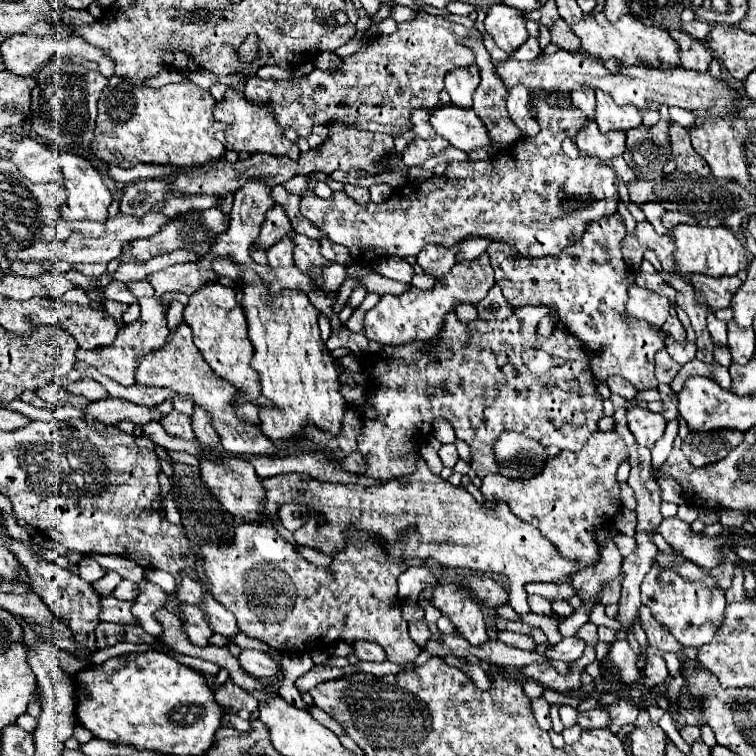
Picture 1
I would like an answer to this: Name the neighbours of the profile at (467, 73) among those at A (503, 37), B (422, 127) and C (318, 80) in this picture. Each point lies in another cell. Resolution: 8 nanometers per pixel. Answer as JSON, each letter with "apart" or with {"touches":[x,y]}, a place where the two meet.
{"A":"apart","B":"apart","C":{"touches":[452,70]}}

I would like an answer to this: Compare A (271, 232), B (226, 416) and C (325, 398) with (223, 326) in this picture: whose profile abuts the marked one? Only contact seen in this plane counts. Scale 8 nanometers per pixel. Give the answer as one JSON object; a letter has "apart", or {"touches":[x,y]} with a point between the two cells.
{"A":"apart","B":{"touches":[207,362]},"C":{"touches":[253,347]}}

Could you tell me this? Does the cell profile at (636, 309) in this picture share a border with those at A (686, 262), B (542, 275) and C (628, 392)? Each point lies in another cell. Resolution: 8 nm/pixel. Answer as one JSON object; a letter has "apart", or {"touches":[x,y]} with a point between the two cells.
{"A":"apart","B":{"touches":[633,317]},"C":"apart"}

